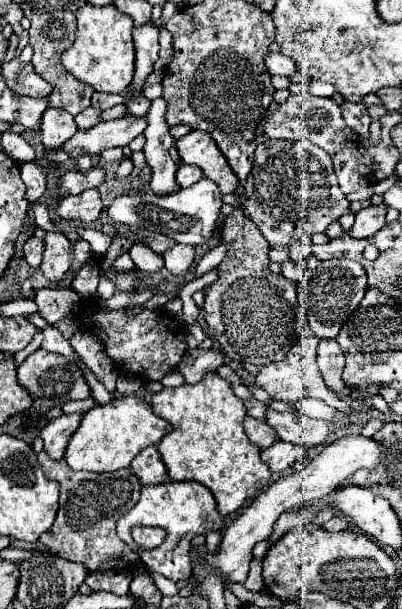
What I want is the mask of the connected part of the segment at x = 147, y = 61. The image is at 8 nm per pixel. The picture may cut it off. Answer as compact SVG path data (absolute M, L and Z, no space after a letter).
M151 23L133 29L133 41L135 41L135 51L137 51L137 61L135 61L135 75L131 83L131 91L127 97L137 97L143 93L145 79L151 75L153 65L159 57L159 29L155 29Z

